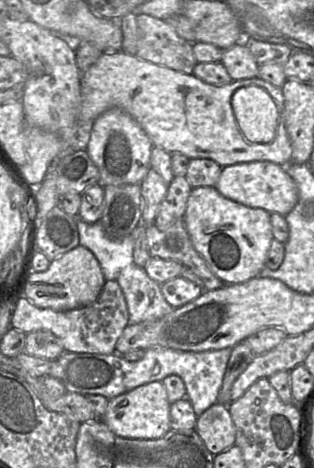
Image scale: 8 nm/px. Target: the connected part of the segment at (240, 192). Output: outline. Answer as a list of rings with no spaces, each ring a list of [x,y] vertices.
[[[271,161],[237,163],[222,168],[215,188],[225,197],[252,208],[286,216],[298,202],[298,188],[285,166]]]

